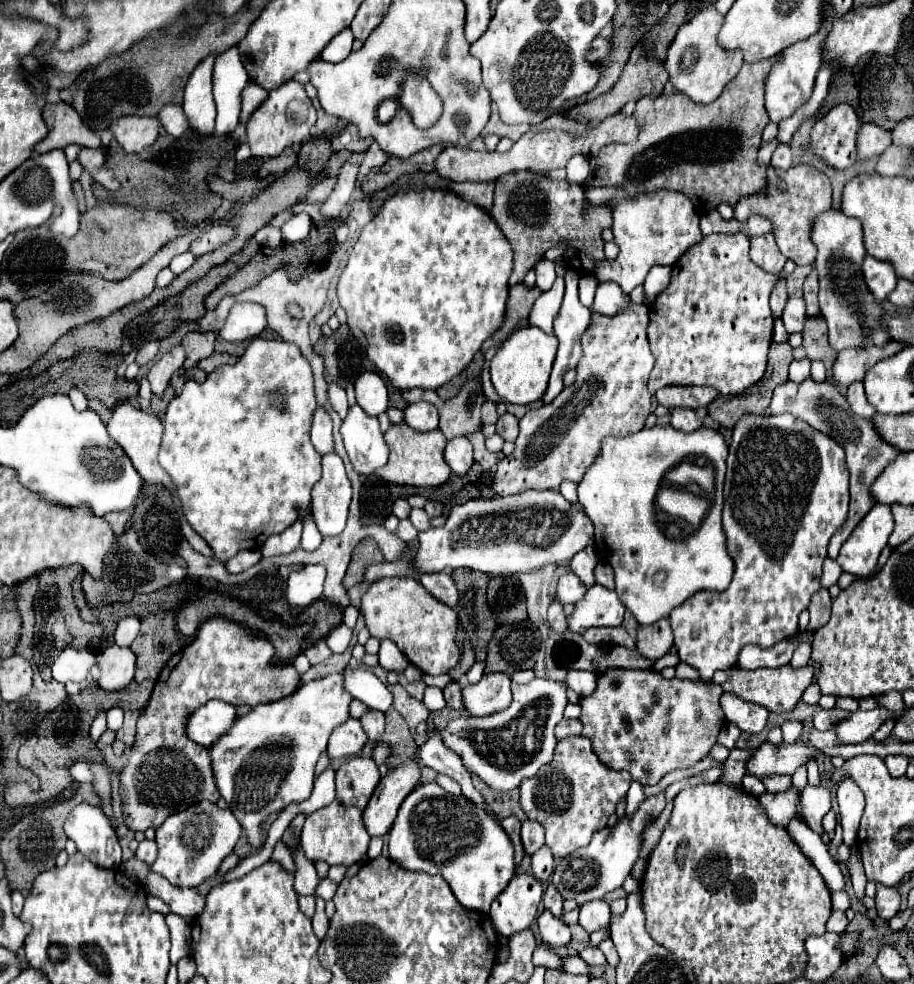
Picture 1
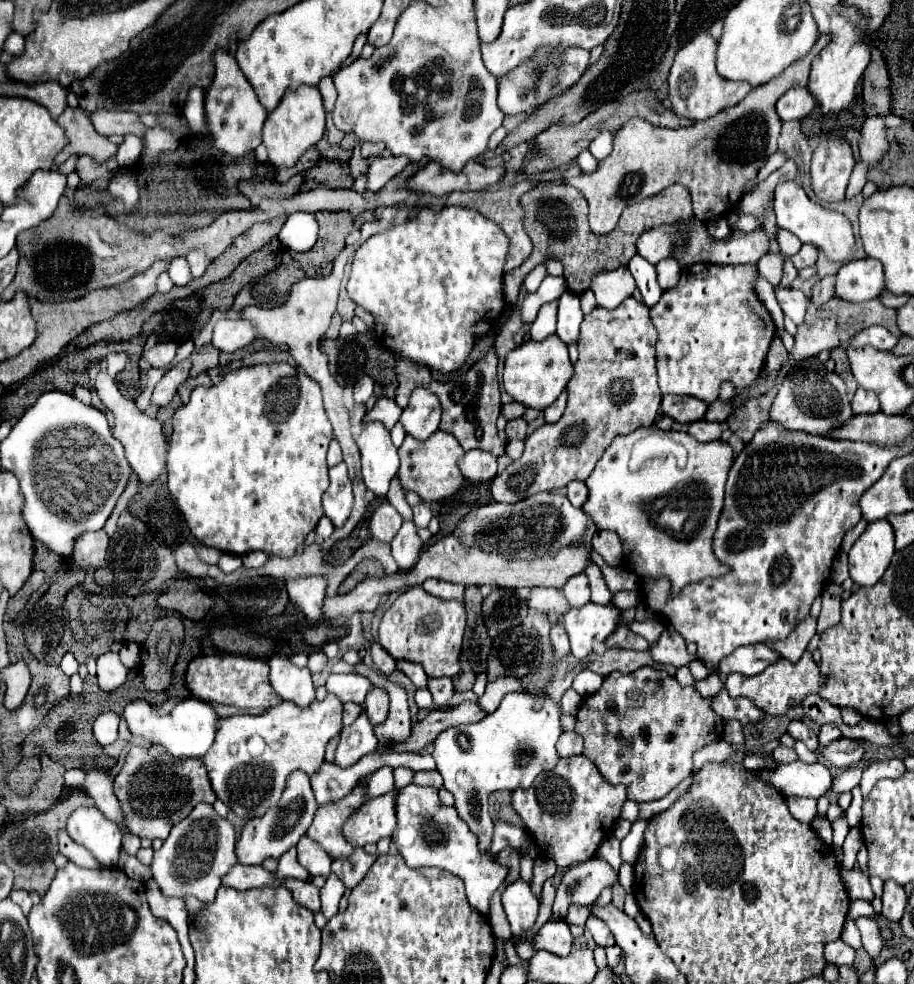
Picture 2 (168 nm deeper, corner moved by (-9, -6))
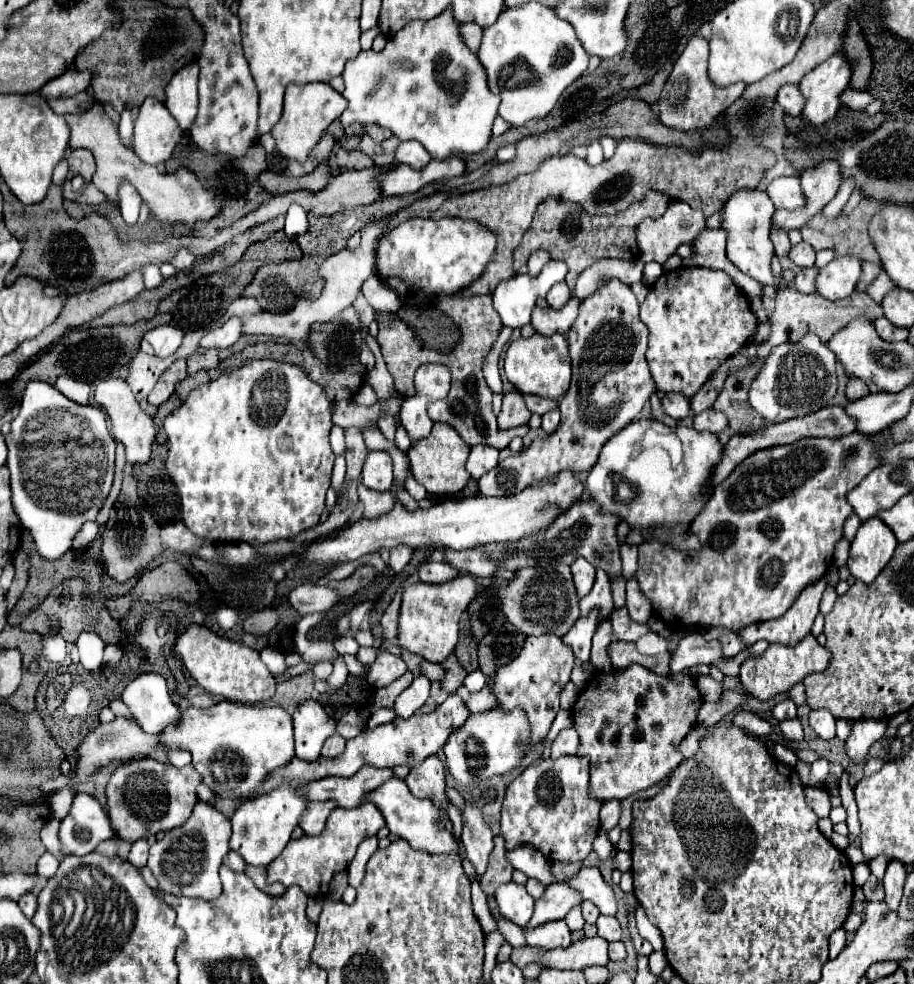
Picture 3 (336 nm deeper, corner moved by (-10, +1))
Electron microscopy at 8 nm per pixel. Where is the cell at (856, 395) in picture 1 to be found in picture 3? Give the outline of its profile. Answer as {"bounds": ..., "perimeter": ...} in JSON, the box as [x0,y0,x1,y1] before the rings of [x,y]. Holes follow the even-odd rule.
{"bounds":[846,379,870,401],"perimeter":[[[850,379],[848,387],[846,387],[846,395],[848,395],[850,401],[858,401],[858,399],[870,395],[870,391],[868,391],[868,385],[862,379]]]}

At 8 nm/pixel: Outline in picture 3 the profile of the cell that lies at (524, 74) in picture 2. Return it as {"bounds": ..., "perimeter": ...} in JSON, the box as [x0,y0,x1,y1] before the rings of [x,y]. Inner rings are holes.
{"bounds":[478,1,588,127],"perimeter":[[[536,1],[504,9],[498,21],[484,29],[478,59],[488,73],[490,91],[502,99],[498,115],[512,127],[548,115],[564,89],[582,77],[588,67],[588,53],[582,49],[574,27]]]}

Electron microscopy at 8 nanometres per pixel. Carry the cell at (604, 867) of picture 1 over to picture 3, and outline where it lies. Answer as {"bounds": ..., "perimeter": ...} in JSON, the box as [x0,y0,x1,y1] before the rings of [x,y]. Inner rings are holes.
{"bounds":[526,883,582,927],"perimeter":[[[554,883],[546,887],[544,895],[536,899],[534,915],[526,927],[538,927],[548,921],[564,919],[566,913],[582,903],[582,895],[576,889],[570,889],[566,883]]]}

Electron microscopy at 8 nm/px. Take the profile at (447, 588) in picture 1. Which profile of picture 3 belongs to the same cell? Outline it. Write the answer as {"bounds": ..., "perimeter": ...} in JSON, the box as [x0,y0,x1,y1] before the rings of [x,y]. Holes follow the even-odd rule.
{"bounds":[420,561,460,583],"perimeter":[[[440,561],[440,563],[424,563],[420,569],[420,581],[424,583],[448,583],[454,581],[460,575],[452,565]]]}

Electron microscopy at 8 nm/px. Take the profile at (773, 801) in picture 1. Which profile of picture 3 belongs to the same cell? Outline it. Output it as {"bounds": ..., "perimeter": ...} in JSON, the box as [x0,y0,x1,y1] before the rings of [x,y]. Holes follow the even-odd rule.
{"bounds":[806,787,830,817],"perimeter":[[[806,787],[806,803],[810,803],[810,807],[814,807],[814,813],[818,817],[828,817],[828,813],[830,813],[830,795],[828,795],[828,791]]]}

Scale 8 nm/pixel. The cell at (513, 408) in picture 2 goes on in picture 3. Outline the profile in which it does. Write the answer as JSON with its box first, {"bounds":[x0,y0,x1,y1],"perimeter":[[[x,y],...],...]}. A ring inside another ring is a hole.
{"bounds":[522,395,556,415],"perimeter":[[[522,395],[522,397],[526,401],[526,407],[538,415],[544,415],[546,411],[552,411],[556,407],[556,401],[552,401],[552,399],[544,399],[538,395]]]}

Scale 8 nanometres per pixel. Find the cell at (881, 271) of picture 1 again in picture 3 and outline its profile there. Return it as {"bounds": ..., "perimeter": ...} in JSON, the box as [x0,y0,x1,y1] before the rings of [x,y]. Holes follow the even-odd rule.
{"bounds":[816,255,862,301],"perimeter":[[[854,255],[834,259],[820,269],[816,279],[816,291],[830,301],[846,299],[856,291],[860,275],[862,275],[862,259]]]}

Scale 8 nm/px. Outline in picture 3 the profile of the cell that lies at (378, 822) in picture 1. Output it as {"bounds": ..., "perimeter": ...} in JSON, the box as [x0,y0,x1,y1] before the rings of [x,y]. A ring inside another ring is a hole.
{"bounds":[268,803,384,897],"perimeter":[[[362,803],[354,809],[342,809],[336,807],[328,821],[326,829],[316,835],[316,837],[302,837],[296,841],[290,841],[286,849],[268,865],[268,883],[284,883],[286,887],[298,885],[306,895],[310,897],[326,897],[328,895],[328,885],[330,879],[336,871],[342,871],[350,865],[354,859],[356,847],[366,839],[376,835],[384,827],[384,817],[382,811],[374,803]]]}

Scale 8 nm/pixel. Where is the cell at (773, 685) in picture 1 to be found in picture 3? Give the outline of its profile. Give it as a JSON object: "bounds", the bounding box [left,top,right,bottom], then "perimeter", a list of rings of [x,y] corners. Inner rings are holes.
{"bounds":[740,635,830,699],"perimeter":[[[806,635],[796,647],[784,647],[784,645],[768,645],[764,655],[756,659],[748,659],[740,667],[740,685],[744,693],[756,697],[756,699],[772,699],[778,693],[790,691],[796,683],[800,683],[806,675],[814,671],[824,671],[828,667],[830,653],[812,637]]]}

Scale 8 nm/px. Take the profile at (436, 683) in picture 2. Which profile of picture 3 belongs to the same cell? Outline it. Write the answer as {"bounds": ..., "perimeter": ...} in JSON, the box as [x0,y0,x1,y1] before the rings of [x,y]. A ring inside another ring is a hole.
{"bounds":[420,661,444,681],"perimeter":[[[422,661],[420,663],[420,669],[422,669],[422,673],[430,679],[430,681],[442,681],[442,677],[444,677],[444,669],[442,669],[442,665],[436,665],[436,663],[430,663],[430,661]]]}

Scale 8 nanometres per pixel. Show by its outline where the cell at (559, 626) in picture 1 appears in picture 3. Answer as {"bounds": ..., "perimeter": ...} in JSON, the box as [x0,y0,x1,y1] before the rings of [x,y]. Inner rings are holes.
{"bounds":[490,633,574,743],"perimeter":[[[546,633],[540,637],[532,635],[526,639],[520,655],[510,665],[500,667],[494,677],[490,677],[490,685],[498,697],[500,707],[504,707],[506,711],[522,707],[526,711],[534,743],[544,739],[550,731],[550,725],[560,709],[560,691],[570,681],[570,671],[574,663],[574,653],[570,653],[570,647],[562,641],[562,637],[554,633]]]}

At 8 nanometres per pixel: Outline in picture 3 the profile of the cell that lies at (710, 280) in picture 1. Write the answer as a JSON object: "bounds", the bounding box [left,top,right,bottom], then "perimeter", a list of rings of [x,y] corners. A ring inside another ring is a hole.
{"bounds":[640,267,758,397],"perimeter":[[[682,267],[664,273],[654,287],[648,287],[640,317],[650,331],[646,361],[658,391],[678,391],[688,397],[698,393],[722,361],[746,347],[758,327],[742,289],[724,271],[706,267]]]}

